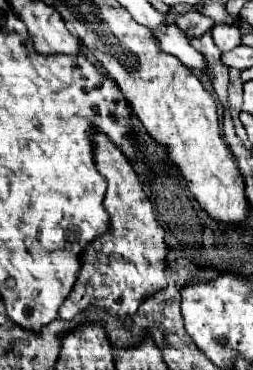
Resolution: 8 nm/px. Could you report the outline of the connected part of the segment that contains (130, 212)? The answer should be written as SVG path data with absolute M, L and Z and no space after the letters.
M102 131L90 133L90 143L96 169L108 181L104 209L110 213L110 227L106 233L98 235L80 255L78 279L70 295L60 305L58 315L68 321L90 303L96 303L98 307L108 309L112 315L126 319L126 325L130 325L130 317L136 313L138 303L146 295L166 287L164 229L158 225L148 195L144 193L136 171L118 145L114 145Z

